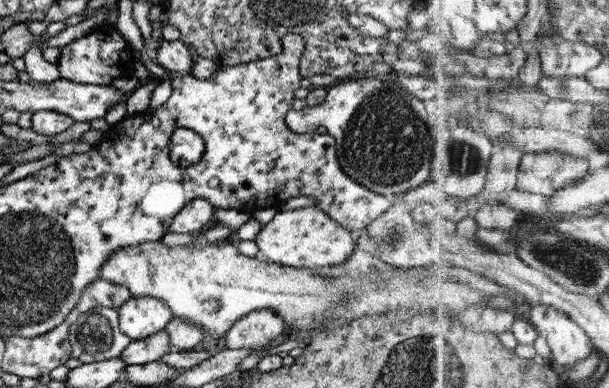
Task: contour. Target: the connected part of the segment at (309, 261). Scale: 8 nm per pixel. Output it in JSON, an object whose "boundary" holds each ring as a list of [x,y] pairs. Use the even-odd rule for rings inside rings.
{"boundary":[[[313,206],[277,211],[255,237],[258,257],[291,267],[317,268],[343,264],[356,247],[354,233]]]}

